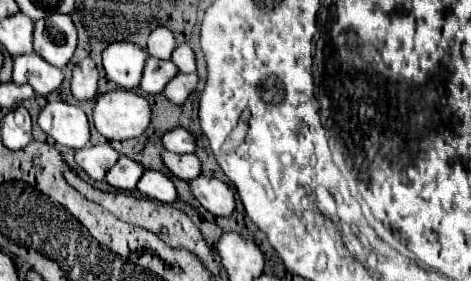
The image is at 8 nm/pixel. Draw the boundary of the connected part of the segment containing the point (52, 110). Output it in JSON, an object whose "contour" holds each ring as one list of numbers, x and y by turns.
{"contour":[[51,102,39,114,39,126,57,144,73,150,87,146,89,142,89,118,79,106,65,102]]}

